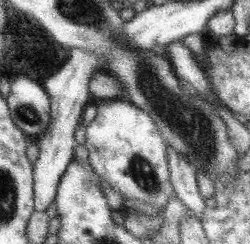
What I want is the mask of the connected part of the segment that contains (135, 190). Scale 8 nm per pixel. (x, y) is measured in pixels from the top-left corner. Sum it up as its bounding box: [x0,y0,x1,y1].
[84,98,175,211]

